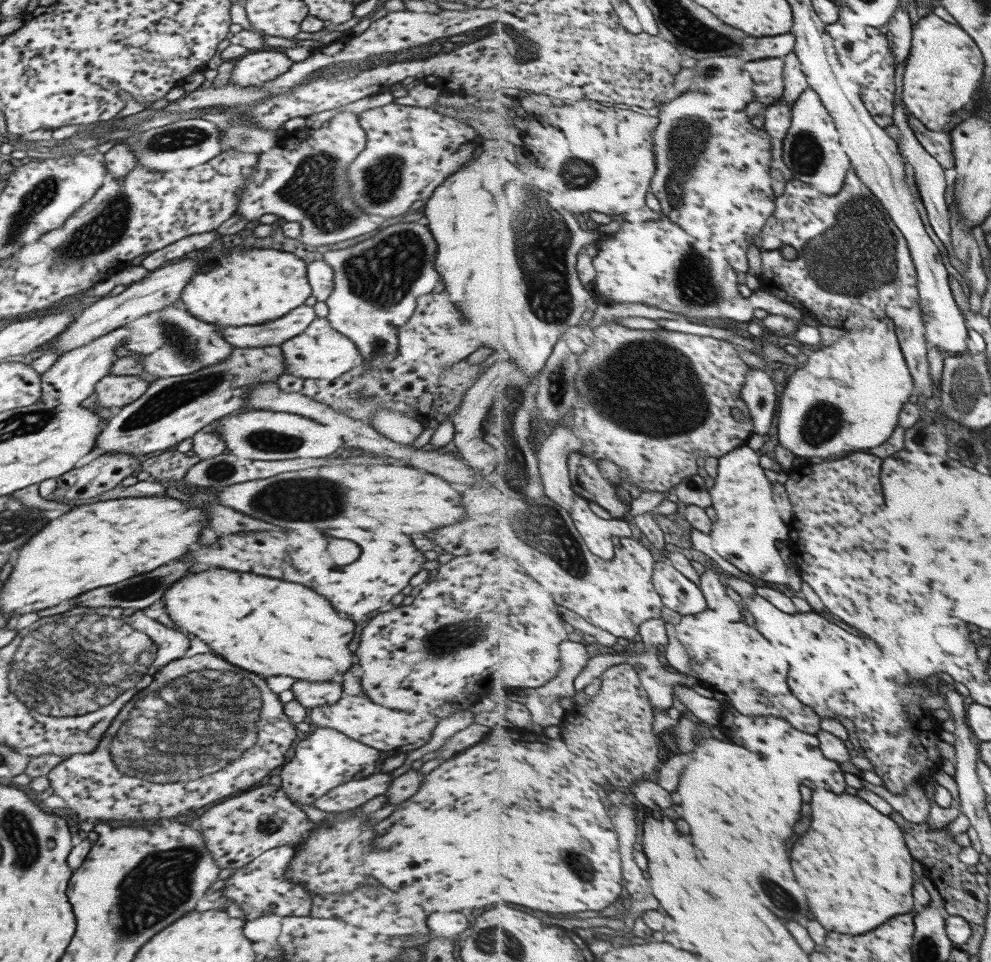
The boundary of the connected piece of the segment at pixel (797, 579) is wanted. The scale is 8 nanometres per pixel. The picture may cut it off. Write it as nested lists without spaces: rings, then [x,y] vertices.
[[[747,445],[736,448],[720,458],[719,474],[714,479],[710,493],[717,521],[709,534],[713,549],[754,579],[760,579],[767,584],[785,584],[800,591],[804,581],[795,568],[787,566],[777,548],[777,540],[789,538],[789,528],[781,520],[781,514],[777,510],[773,486],[767,480],[765,468],[761,466],[761,455]]]

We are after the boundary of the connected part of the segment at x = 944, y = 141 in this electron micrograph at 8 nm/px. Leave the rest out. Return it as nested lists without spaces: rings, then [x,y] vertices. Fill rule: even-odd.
[[[909,113],[909,125],[921,145],[943,165],[943,168],[953,168],[956,165],[953,140],[949,133],[934,132],[912,113]]]

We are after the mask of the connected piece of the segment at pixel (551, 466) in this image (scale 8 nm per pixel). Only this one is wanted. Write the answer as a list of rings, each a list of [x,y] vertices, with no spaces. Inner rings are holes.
[[[559,424],[545,439],[539,449],[539,468],[543,477],[547,498],[571,511],[579,496],[572,486],[566,468],[570,454],[579,452],[584,442],[571,427]]]

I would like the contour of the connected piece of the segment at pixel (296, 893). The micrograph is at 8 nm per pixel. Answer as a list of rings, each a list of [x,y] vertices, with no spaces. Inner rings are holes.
[[[288,844],[269,848],[245,866],[235,869],[233,874],[225,879],[225,885],[221,889],[223,896],[239,904],[245,921],[253,920],[265,912],[282,917],[304,917],[310,914],[312,895],[300,884],[286,880],[286,870],[290,867],[293,855],[293,848]]]

